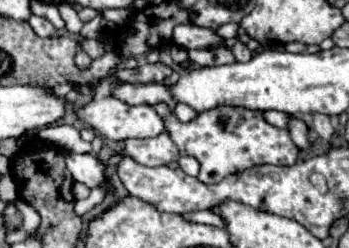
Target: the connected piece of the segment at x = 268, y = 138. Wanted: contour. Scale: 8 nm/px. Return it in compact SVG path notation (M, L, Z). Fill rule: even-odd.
M156 103L152 109L162 117L170 139L176 143L180 155L190 155L200 161L202 183L218 183L232 173L240 173L254 165L294 165L300 149L290 139L288 129L278 129L262 117L262 111L252 111L244 107L218 105L214 109L198 113L190 123L182 123L166 103Z

